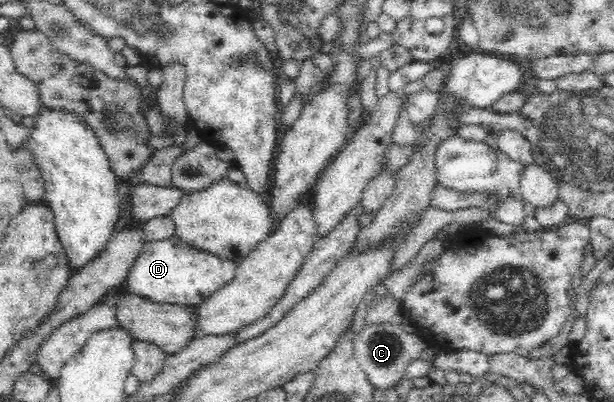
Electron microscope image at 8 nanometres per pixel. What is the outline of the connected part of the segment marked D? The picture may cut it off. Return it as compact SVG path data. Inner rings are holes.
M175 238L144 243L136 256L123 287L132 295L138 295L160 304L201 305L213 292L222 288L235 275L238 261L226 260L216 253L192 247Z

